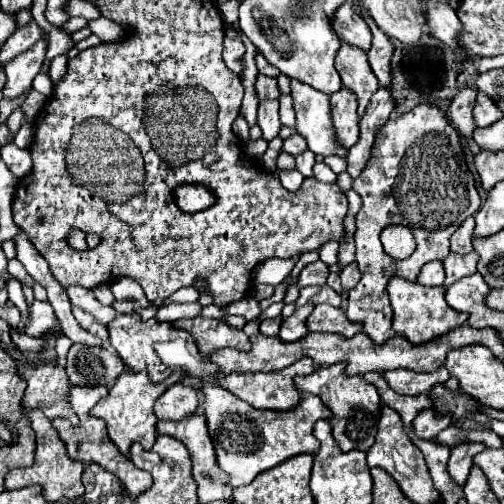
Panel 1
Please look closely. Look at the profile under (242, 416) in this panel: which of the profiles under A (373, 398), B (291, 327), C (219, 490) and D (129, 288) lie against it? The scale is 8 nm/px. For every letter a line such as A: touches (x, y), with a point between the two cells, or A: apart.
A: touches (322, 402)
B: apart
C: touches (214, 451)
D: apart

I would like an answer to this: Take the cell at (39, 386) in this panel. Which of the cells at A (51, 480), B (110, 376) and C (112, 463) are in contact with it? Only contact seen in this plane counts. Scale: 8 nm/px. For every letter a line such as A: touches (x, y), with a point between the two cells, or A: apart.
A: touches (43, 414)
B: touches (67, 375)
C: touches (68, 420)

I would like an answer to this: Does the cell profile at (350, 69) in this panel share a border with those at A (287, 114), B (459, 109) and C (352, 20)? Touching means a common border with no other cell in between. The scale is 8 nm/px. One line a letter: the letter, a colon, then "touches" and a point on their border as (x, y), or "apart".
A: apart
B: apart
C: touches (354, 47)

